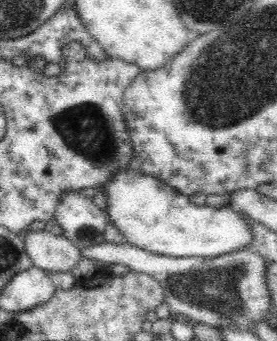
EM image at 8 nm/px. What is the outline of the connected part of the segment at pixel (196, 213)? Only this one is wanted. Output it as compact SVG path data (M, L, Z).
M136 167L120 170L102 187L108 205L107 219L121 231L124 241L170 257L218 257L251 245L253 231L247 216L231 204L220 207L194 205L163 181L144 175Z

